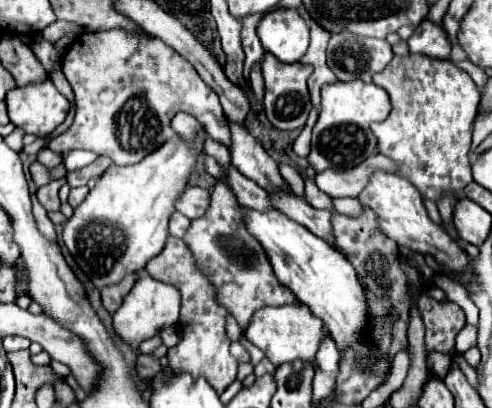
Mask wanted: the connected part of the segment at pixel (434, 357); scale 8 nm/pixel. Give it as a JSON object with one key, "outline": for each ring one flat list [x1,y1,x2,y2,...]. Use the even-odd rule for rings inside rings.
{"outline":[[433,351,427,356,427,365,439,379,443,380,451,365,451,355,444,355]]}

